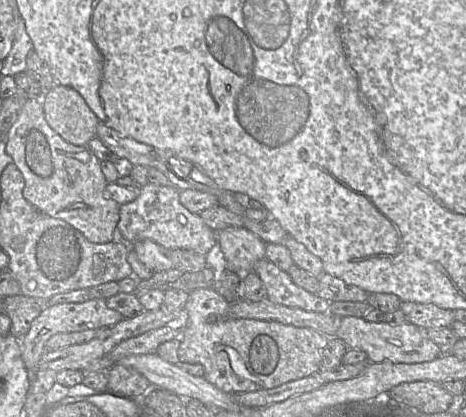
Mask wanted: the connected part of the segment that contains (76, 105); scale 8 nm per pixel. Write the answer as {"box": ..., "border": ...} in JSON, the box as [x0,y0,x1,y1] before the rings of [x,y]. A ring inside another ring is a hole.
{"box":[40,84,99,146],"border":[[[54,84],[40,100],[47,123],[66,142],[87,146],[96,136],[99,119],[72,87]]]}

